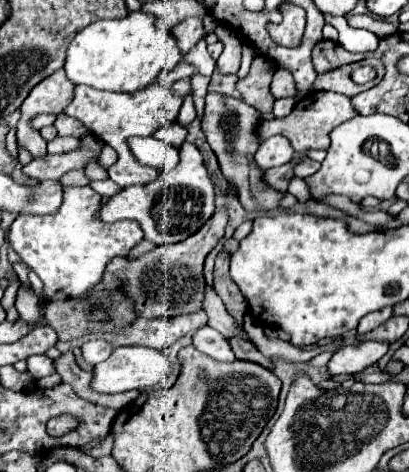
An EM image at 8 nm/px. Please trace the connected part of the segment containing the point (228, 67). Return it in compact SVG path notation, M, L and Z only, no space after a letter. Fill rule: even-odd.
M219 25L215 29L215 35L221 39L221 43L225 45L221 57L217 59L217 65L221 67L223 73L237 73L239 71L239 65L241 65L241 41L237 39L237 35L225 27L225 25Z

